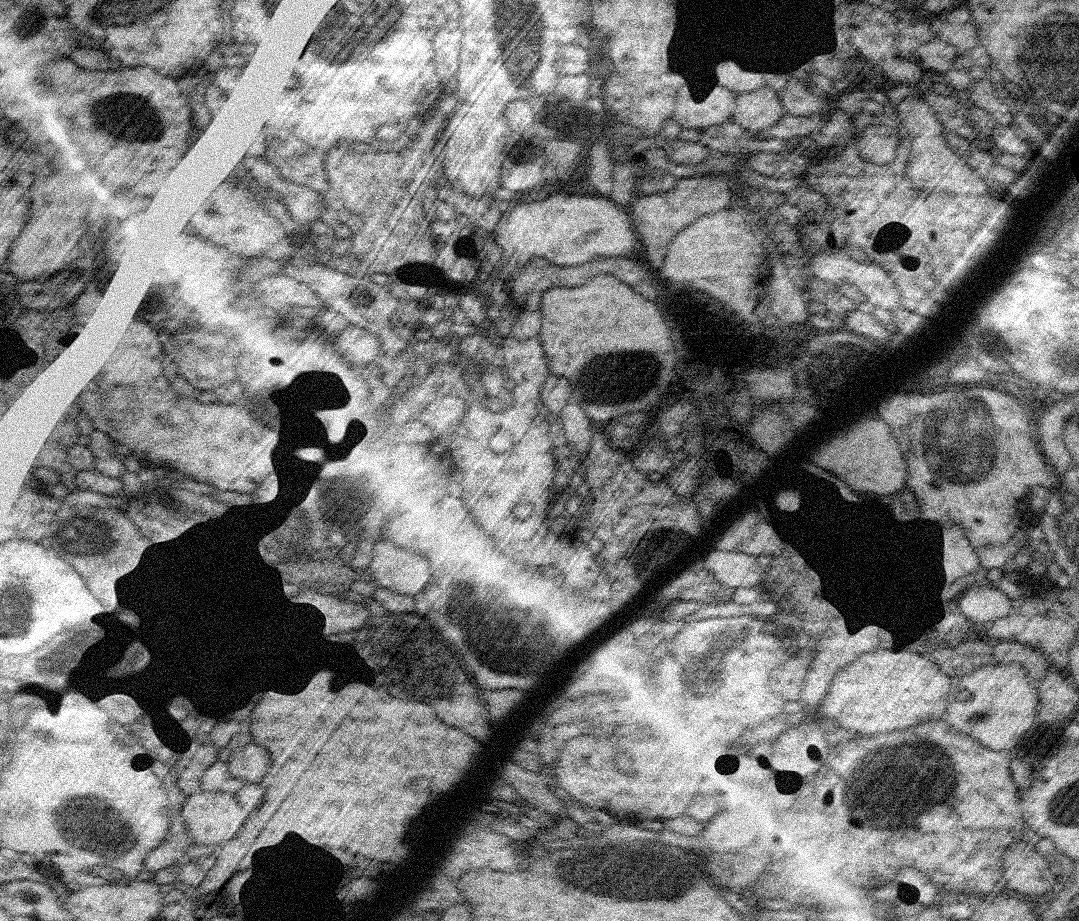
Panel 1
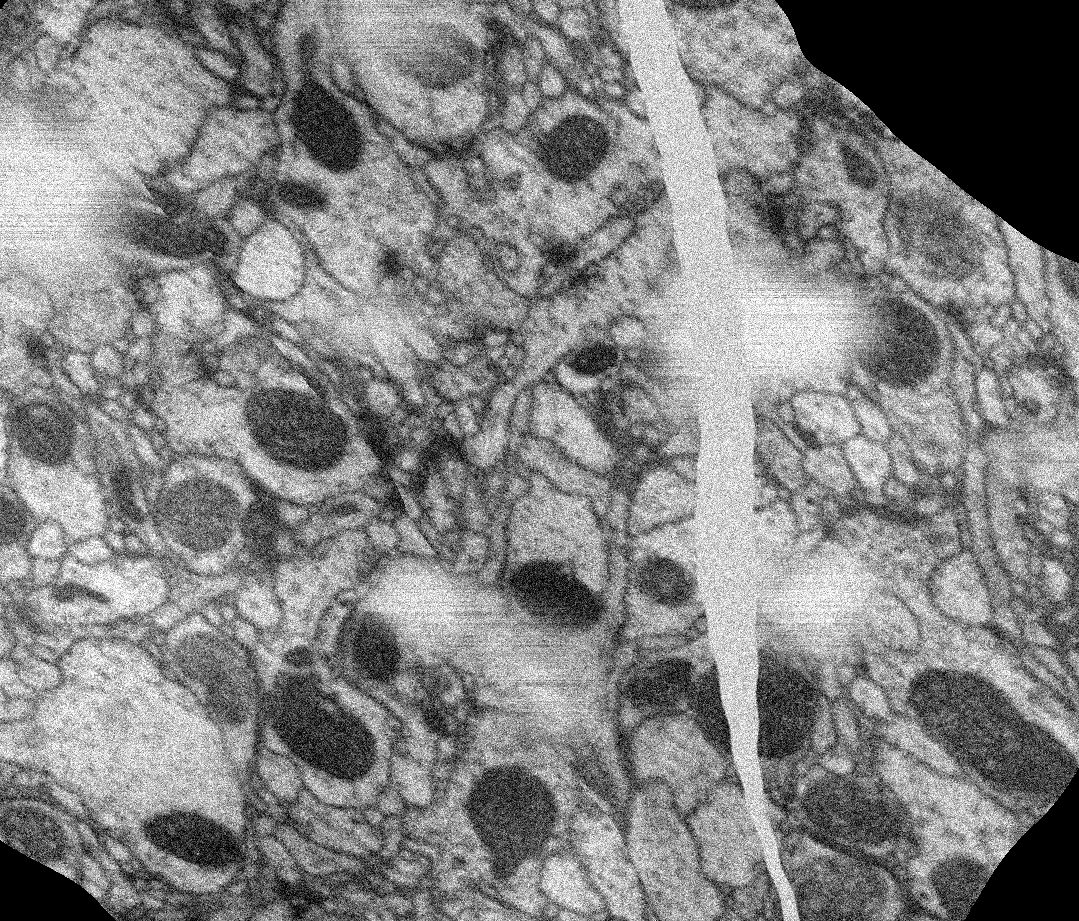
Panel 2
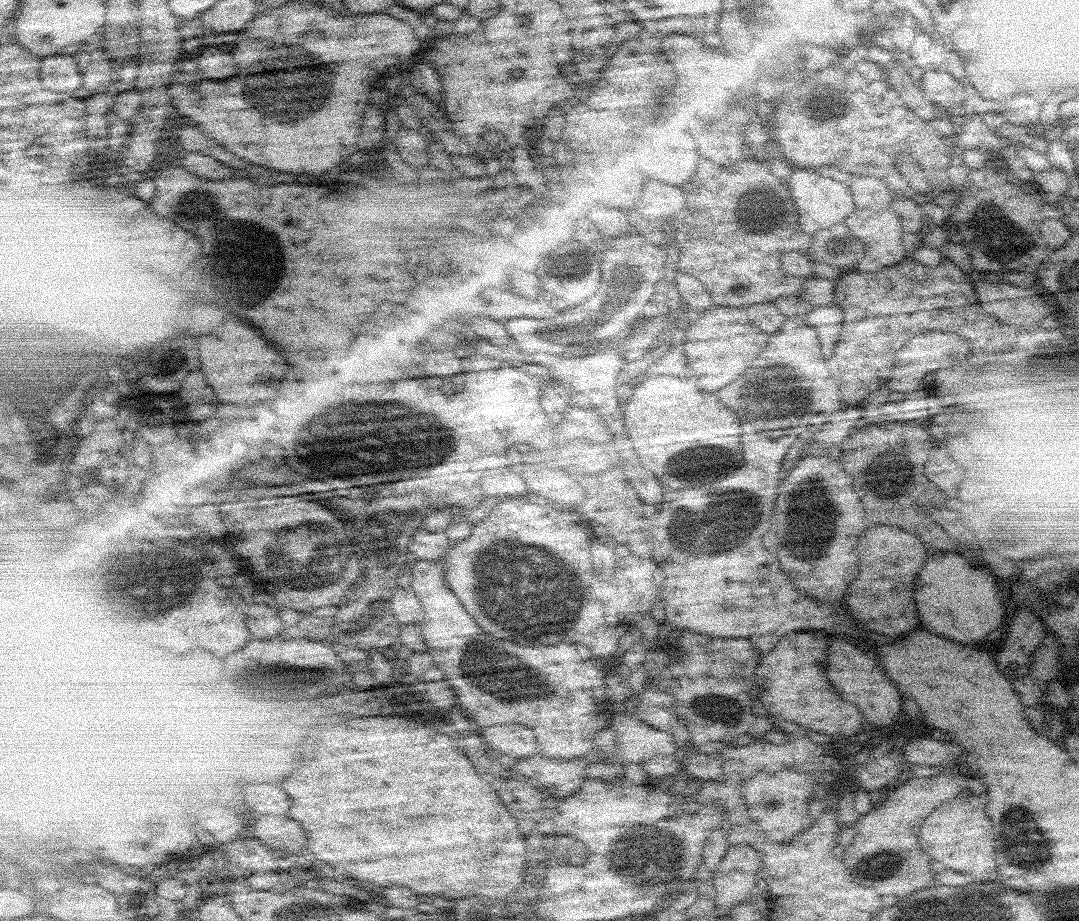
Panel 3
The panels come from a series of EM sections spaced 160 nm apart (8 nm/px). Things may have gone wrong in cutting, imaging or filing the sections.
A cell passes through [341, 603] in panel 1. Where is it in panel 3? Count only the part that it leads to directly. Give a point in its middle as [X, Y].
[268, 674]

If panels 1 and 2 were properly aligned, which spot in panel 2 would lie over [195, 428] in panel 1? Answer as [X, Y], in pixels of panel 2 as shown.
[202, 390]

